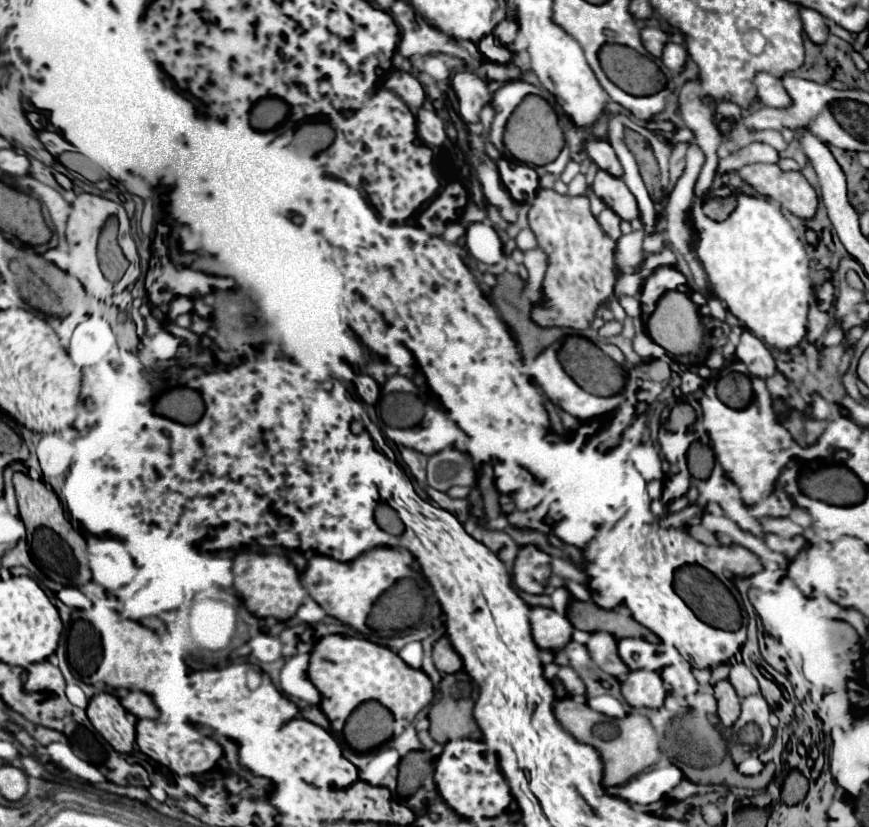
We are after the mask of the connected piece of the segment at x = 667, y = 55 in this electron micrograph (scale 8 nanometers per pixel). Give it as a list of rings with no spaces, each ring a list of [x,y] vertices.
[[[666,43],[660,61],[662,61],[670,71],[676,71],[676,73],[678,73],[678,71],[682,71],[684,61],[686,61],[686,49],[684,49],[682,45],[676,45],[676,43]]]

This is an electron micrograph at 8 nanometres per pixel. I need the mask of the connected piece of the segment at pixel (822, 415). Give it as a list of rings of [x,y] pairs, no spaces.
[[[818,393],[812,395],[810,411],[812,411],[812,417],[814,417],[814,419],[826,419],[826,417],[830,415],[830,407],[828,407],[828,403],[826,403]]]

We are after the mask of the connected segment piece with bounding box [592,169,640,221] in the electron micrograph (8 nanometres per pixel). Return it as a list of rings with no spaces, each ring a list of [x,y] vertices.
[[[598,171],[592,183],[592,191],[624,221],[632,221],[640,217],[638,203],[634,195],[628,191],[626,183],[620,177],[610,175],[608,171]]]

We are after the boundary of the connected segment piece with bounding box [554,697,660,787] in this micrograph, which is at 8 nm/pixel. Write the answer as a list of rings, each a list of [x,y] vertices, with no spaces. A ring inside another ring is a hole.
[[[572,697],[558,699],[554,703],[554,713],[560,725],[580,743],[592,745],[600,751],[600,757],[604,761],[604,787],[622,785],[624,781],[632,779],[634,775],[642,773],[646,767],[654,765],[660,759],[660,747],[658,737],[652,727],[652,723],[642,713],[630,713],[624,719],[612,719],[606,717],[594,709],[590,709],[586,703],[576,703]]]

